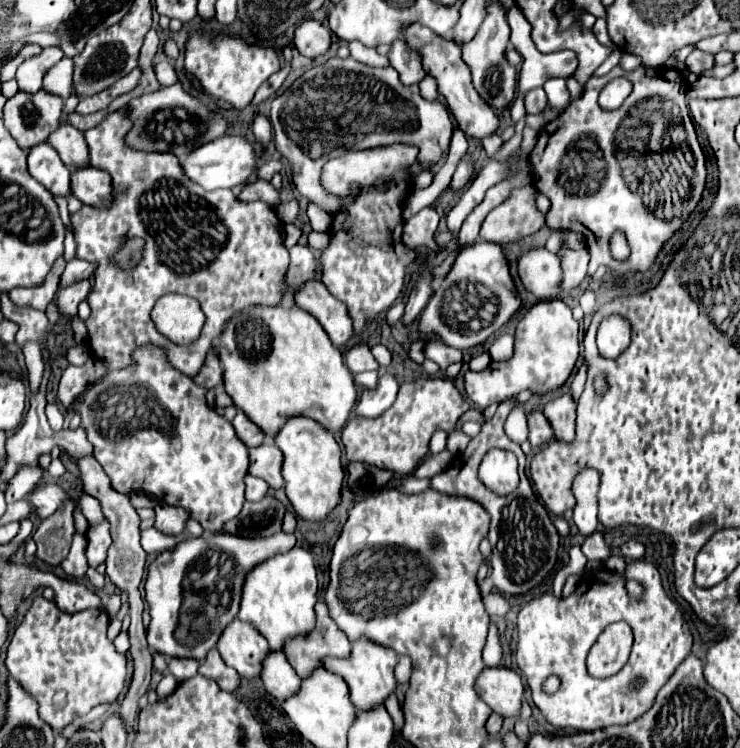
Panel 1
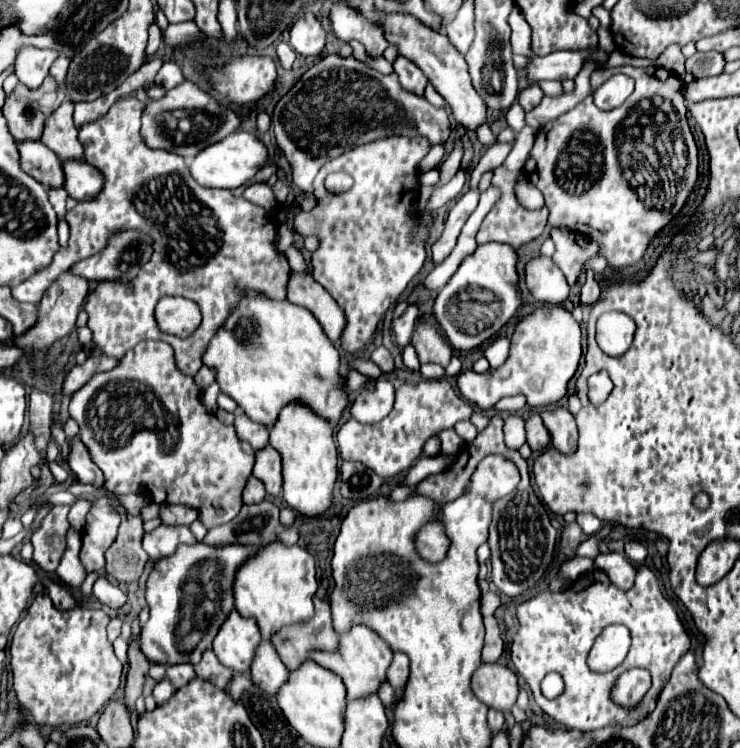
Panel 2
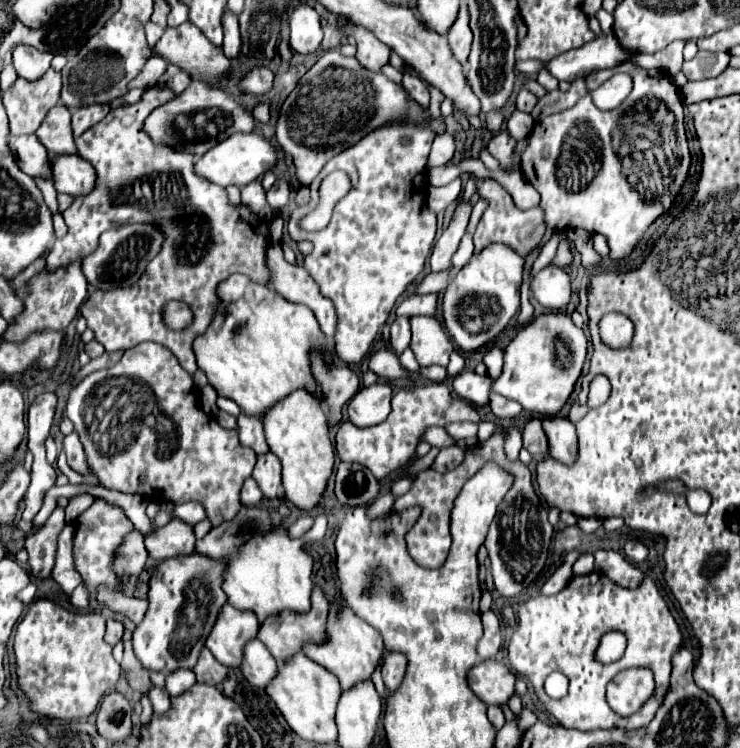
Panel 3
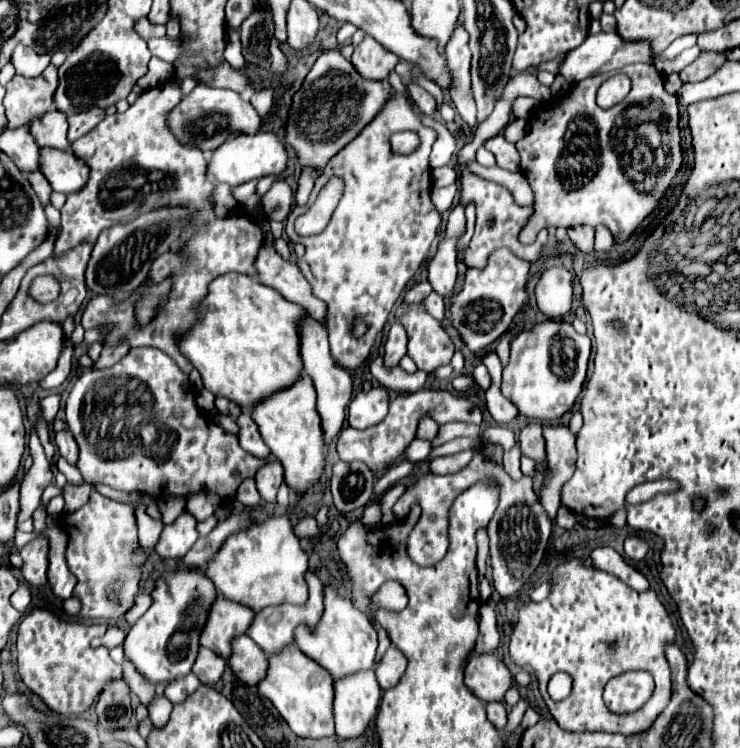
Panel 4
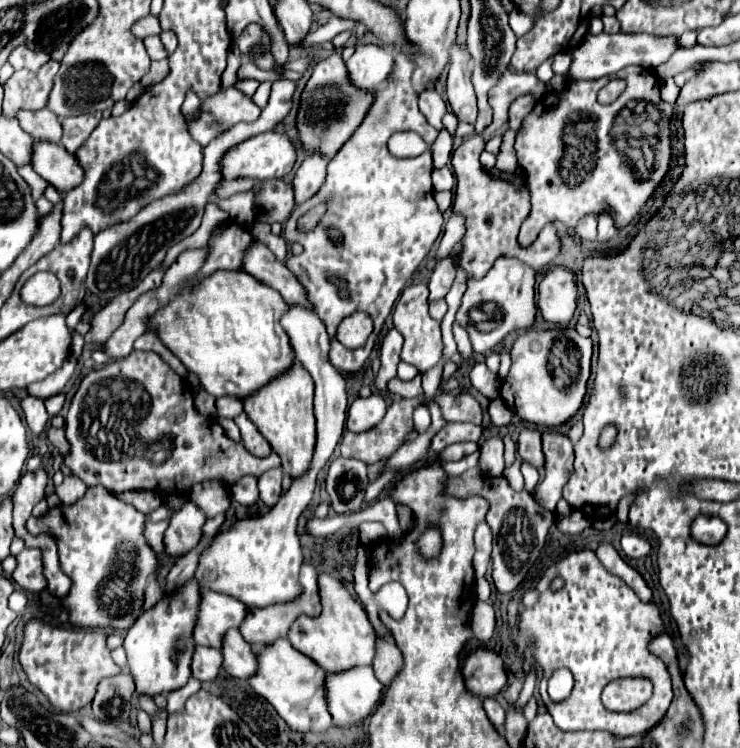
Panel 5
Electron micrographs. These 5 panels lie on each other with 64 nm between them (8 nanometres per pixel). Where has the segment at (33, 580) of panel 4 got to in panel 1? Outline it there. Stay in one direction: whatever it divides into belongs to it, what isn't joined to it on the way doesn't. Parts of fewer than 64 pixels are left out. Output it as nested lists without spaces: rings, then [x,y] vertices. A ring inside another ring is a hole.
[[[72,500],[64,502],[52,516],[42,520],[38,530],[32,534],[32,540],[38,546],[36,556],[42,562],[58,566],[68,556],[74,534],[74,518],[72,518],[74,508],[76,504]]]

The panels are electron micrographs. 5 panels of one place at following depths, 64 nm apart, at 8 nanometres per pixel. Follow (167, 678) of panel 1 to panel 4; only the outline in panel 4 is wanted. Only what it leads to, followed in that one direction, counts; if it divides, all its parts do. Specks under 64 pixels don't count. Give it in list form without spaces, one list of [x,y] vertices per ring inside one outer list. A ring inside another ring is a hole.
[[[156,696],[152,700],[152,704],[148,706],[148,712],[150,712],[150,720],[156,730],[162,730],[166,726],[170,710],[172,710],[172,704],[164,696]]]

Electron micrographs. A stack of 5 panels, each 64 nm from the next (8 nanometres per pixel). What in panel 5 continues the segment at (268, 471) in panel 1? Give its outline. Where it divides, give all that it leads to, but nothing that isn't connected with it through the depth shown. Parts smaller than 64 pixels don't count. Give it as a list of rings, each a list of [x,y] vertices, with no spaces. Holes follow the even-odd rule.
[[[272,470],[266,472],[264,476],[258,478],[258,490],[260,490],[260,500],[264,504],[276,504],[276,500],[280,498],[282,492],[282,470]]]

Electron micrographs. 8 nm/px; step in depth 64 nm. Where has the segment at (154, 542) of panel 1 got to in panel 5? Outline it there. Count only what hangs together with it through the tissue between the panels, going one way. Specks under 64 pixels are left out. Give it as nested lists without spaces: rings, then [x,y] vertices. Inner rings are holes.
[[[186,500],[184,506],[172,516],[170,526],[164,534],[166,552],[172,556],[190,552],[200,542],[196,540],[196,536],[200,536],[204,522],[206,522],[206,514],[194,502]]]

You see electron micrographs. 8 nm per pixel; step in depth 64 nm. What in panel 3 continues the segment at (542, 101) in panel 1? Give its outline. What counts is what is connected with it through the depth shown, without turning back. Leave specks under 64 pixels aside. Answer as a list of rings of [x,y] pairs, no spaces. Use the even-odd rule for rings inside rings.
[[[522,90],[522,92],[516,96],[516,110],[520,110],[520,112],[530,114],[536,104],[538,104],[538,98],[532,96],[530,92],[524,92],[524,90]]]

